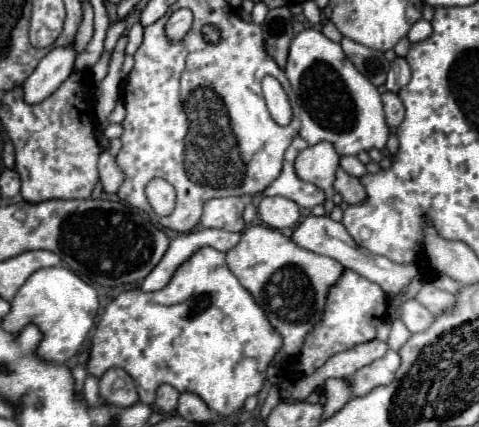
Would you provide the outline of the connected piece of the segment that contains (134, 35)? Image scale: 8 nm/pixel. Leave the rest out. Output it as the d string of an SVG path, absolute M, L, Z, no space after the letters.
M134 24L128 30L128 44L126 44L126 54L134 54L138 50L138 46L142 44L142 32L144 28L140 24Z

